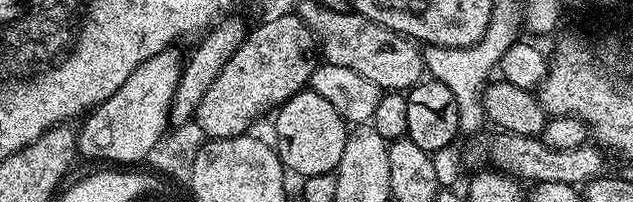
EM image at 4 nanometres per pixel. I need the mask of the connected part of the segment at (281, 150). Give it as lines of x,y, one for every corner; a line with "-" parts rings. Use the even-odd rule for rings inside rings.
310,89
299,91
281,103
275,115
276,156
291,174
293,171
297,177
303,177
314,173
335,172
342,158
342,149
345,148
350,127
326,97
318,97
318,93

